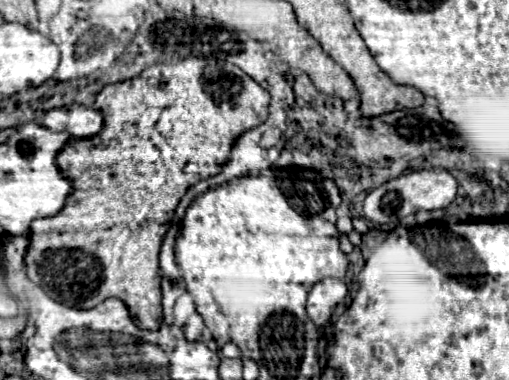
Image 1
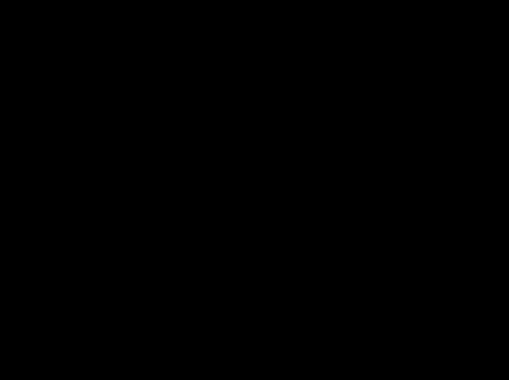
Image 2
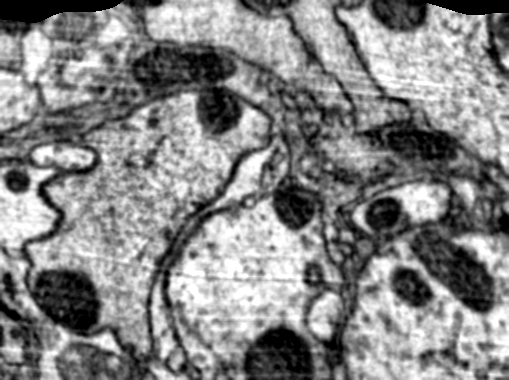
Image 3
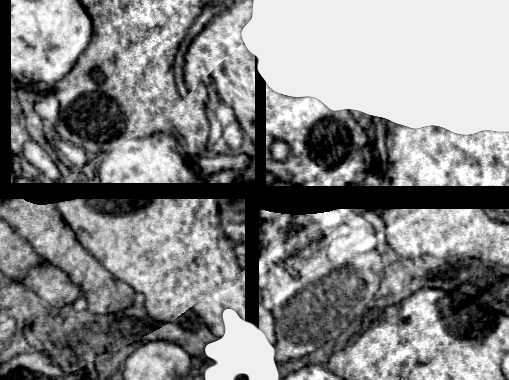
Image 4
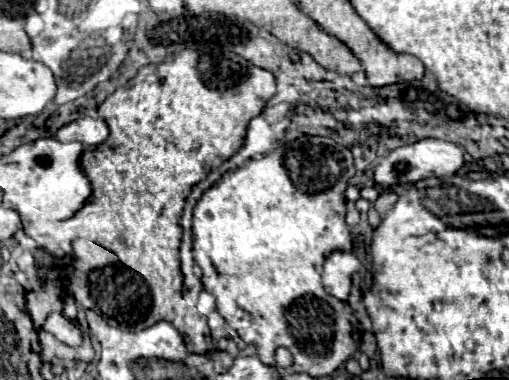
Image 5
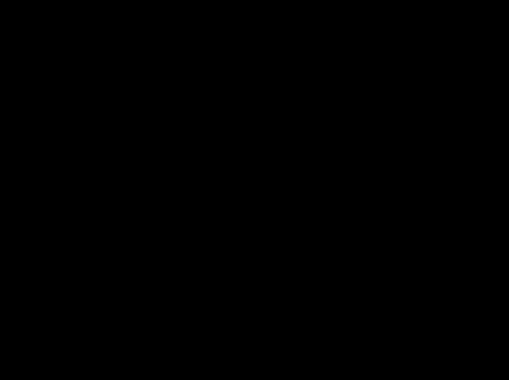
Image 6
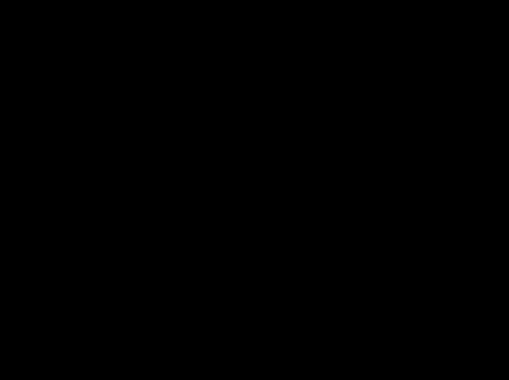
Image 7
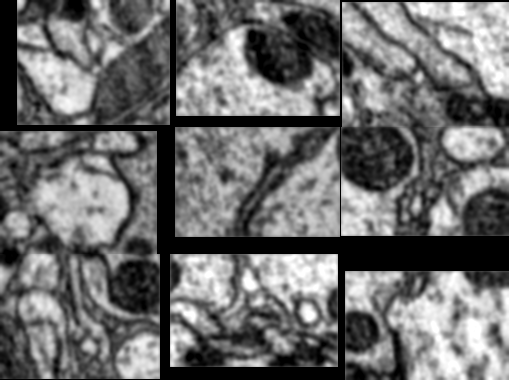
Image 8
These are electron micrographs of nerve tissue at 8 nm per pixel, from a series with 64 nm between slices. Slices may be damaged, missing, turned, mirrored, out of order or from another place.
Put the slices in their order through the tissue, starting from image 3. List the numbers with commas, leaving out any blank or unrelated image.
3, 1, 5, 4, 8

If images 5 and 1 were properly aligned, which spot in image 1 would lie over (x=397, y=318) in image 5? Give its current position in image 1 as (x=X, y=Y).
(x=365, y=347)

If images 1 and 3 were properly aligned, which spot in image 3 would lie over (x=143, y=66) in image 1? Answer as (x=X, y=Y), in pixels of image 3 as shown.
(x=134, y=101)

